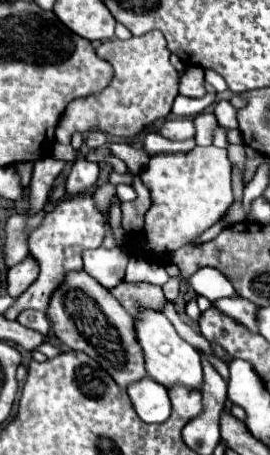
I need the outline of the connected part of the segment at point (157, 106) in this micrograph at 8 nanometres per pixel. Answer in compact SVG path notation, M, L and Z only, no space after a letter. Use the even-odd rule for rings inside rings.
M151 30L129 40L111 38L97 48L97 56L109 60L113 66L113 80L99 94L77 98L65 108L59 120L61 126L57 126L55 132L55 138L61 144L69 144L75 130L81 134L89 130L101 130L121 138L137 136L159 118L165 118L171 112L175 96L179 94L179 72L169 62L171 52L167 48L165 36L159 30Z

